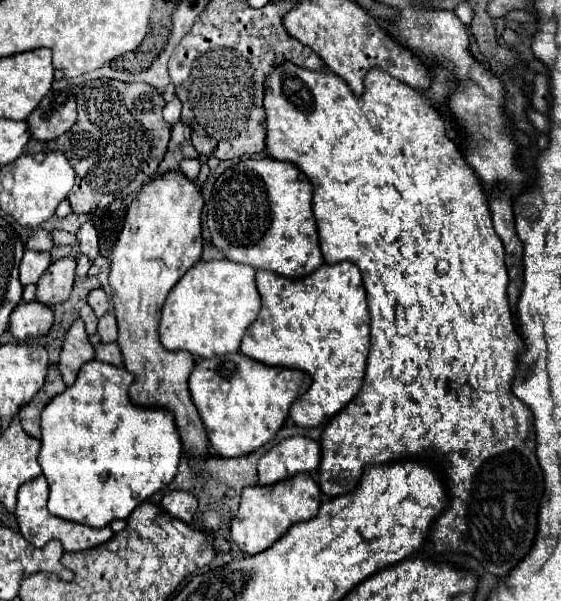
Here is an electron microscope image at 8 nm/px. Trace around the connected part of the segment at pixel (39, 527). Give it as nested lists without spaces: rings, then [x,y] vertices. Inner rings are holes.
[[[40,475],[28,483],[24,483],[18,489],[18,507],[16,507],[16,517],[18,517],[18,527],[22,537],[32,543],[34,547],[44,547],[48,541],[56,539],[62,543],[64,551],[80,551],[80,549],[92,549],[96,545],[106,543],[114,531],[110,527],[102,527],[102,529],[92,529],[88,525],[80,525],[80,523],[72,523],[72,521],[64,521],[64,519],[56,519],[54,515],[48,513],[46,509],[46,493],[48,493],[48,483],[46,479]]]

